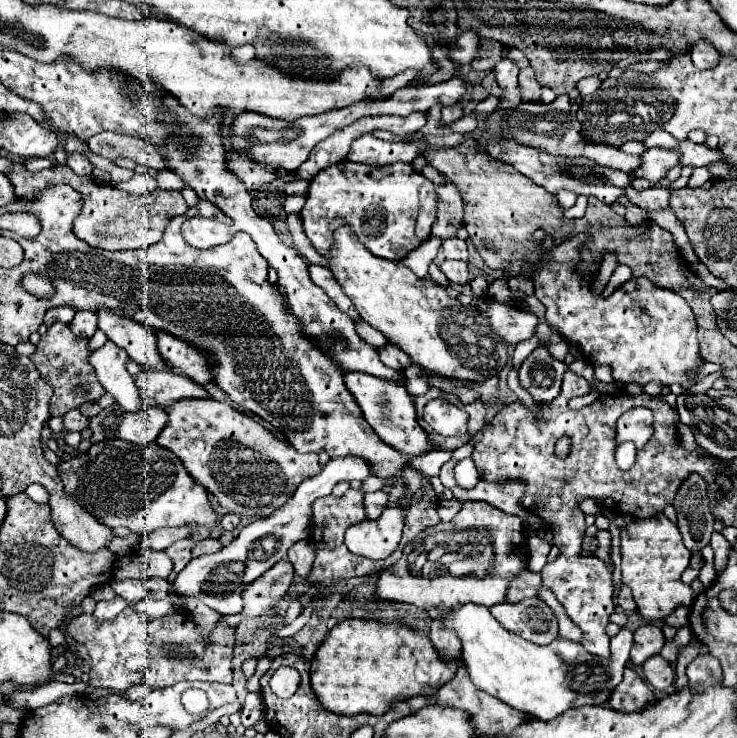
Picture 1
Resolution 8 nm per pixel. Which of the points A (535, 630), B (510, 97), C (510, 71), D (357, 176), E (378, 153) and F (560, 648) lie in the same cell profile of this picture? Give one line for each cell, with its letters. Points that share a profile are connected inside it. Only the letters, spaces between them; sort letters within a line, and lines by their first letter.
A
B C
D
E
F

